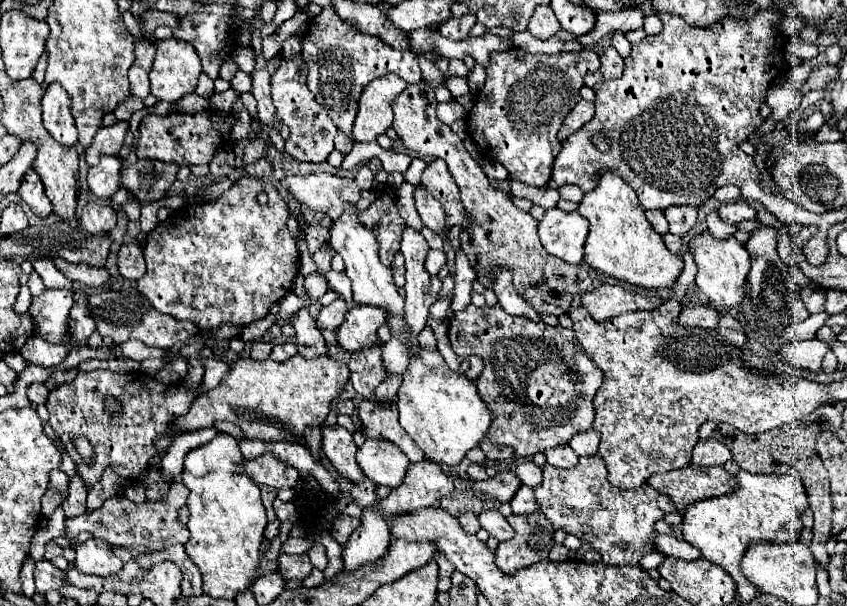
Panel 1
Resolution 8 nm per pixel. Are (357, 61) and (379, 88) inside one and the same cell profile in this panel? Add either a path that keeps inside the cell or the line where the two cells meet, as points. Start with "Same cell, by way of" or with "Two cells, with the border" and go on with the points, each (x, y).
Two cells, with the border (354, 141), (352, 127), (357, 117), (358, 99), (363, 93), (365, 86), (371, 80), (386, 75), (397, 75), (405, 80), (408, 85)

